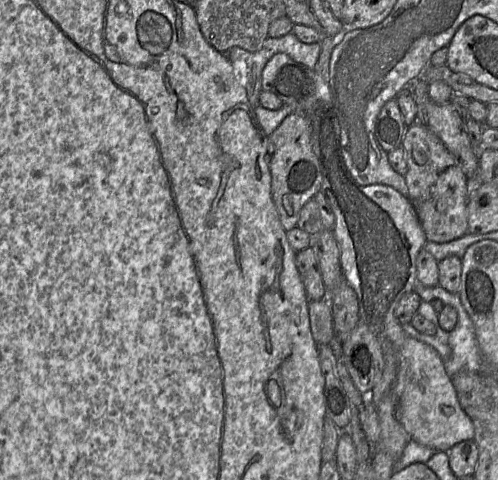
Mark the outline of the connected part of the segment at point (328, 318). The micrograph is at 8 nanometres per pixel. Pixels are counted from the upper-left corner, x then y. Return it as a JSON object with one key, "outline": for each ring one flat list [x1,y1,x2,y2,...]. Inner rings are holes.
{"outline":[[327,290,322,299,308,302,311,333,318,347,330,344,335,335,332,303,331,291]]}

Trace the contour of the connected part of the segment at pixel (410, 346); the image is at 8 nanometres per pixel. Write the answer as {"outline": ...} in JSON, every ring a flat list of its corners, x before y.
{"outline":[[408,334,398,351,398,369,392,393,397,399,397,419,411,440,435,451,448,451,454,445,474,439,474,426,462,409,451,377,438,352]]}

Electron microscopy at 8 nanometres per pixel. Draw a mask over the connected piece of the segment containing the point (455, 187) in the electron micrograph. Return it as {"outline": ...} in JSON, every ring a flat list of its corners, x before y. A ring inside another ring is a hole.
{"outline":[[419,122,407,127,402,145,406,153,405,181,427,241,446,243,468,233,468,176,440,139]]}

